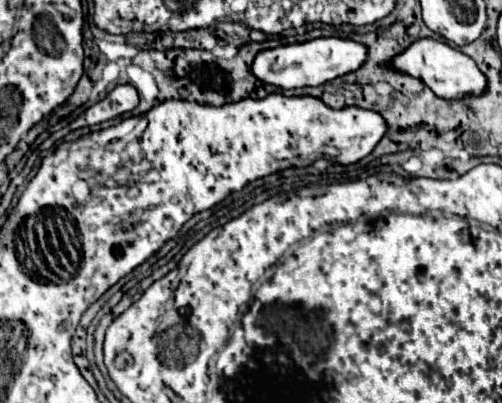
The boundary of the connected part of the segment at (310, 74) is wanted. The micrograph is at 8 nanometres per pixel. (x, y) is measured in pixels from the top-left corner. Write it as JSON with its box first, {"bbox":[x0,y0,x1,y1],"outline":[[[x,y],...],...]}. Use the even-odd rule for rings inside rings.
{"bbox":[251,37,367,89],"outline":[[[321,37],[321,39],[307,41],[307,43],[285,45],[285,47],[261,51],[255,57],[251,71],[261,81],[281,87],[281,89],[315,87],[315,85],[333,81],[335,77],[357,71],[365,63],[365,59],[367,59],[367,47],[363,47],[363,43],[357,43],[351,39],[339,39],[339,37]]]}

